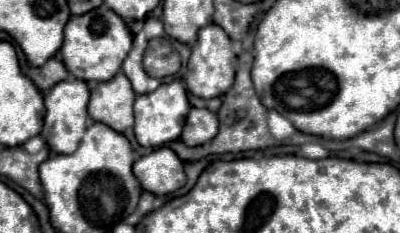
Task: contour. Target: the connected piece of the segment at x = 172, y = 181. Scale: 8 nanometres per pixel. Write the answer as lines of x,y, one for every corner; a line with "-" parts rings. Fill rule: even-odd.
167,146
157,148
147,156
141,156
133,164
133,174
139,178
143,190
157,196
171,194
183,188
187,182
181,158

